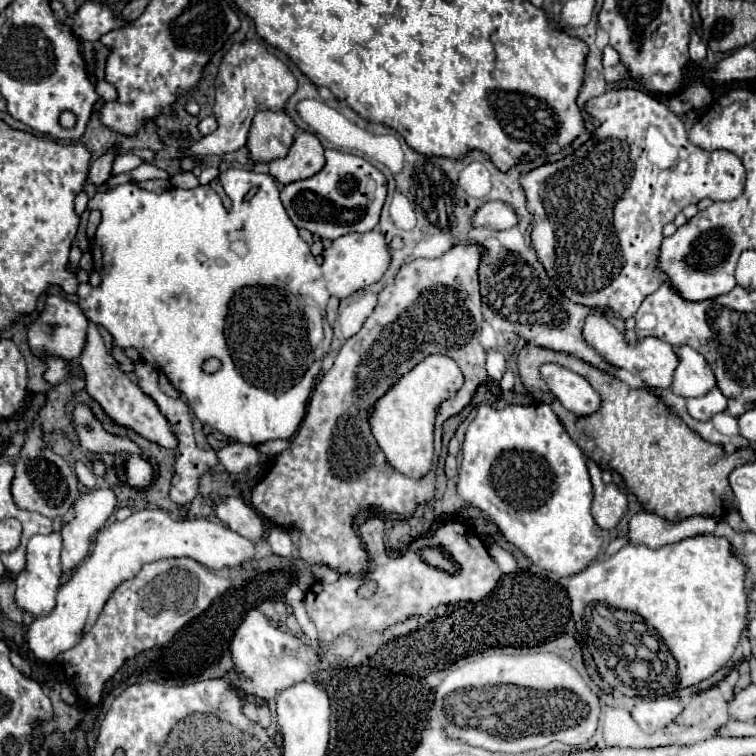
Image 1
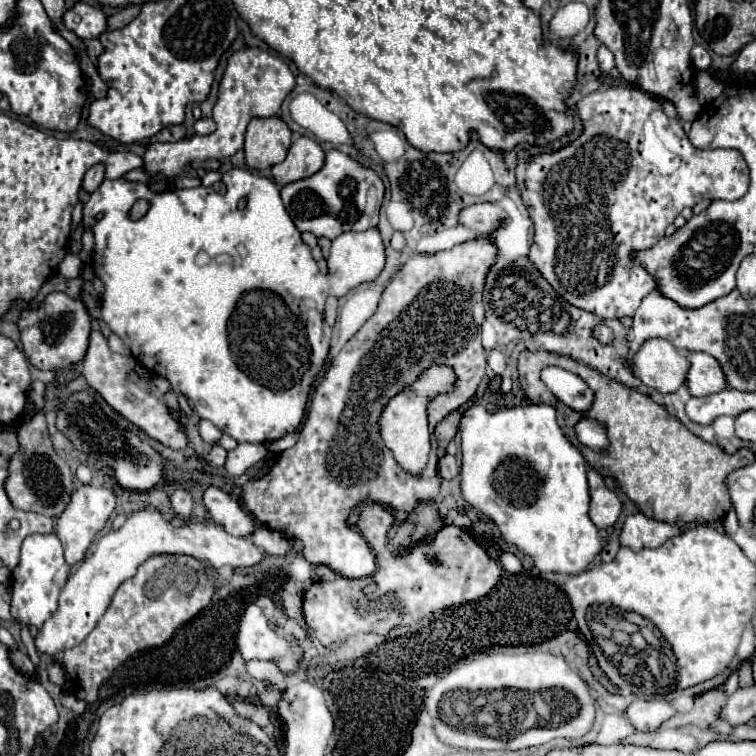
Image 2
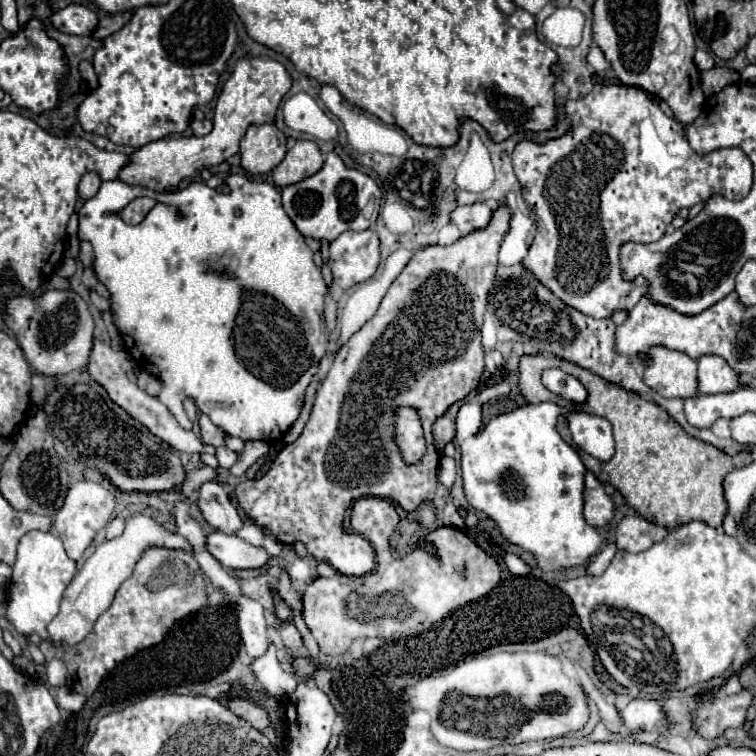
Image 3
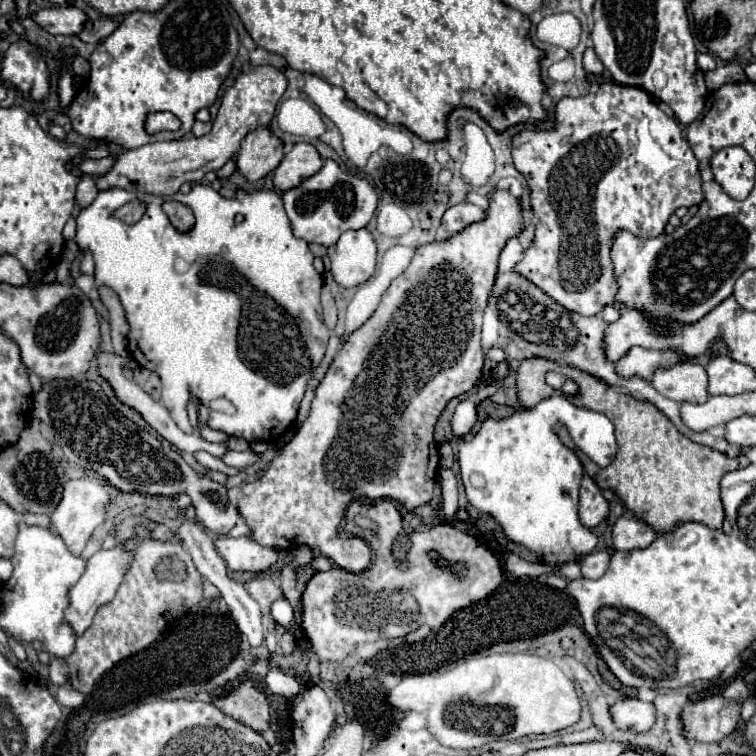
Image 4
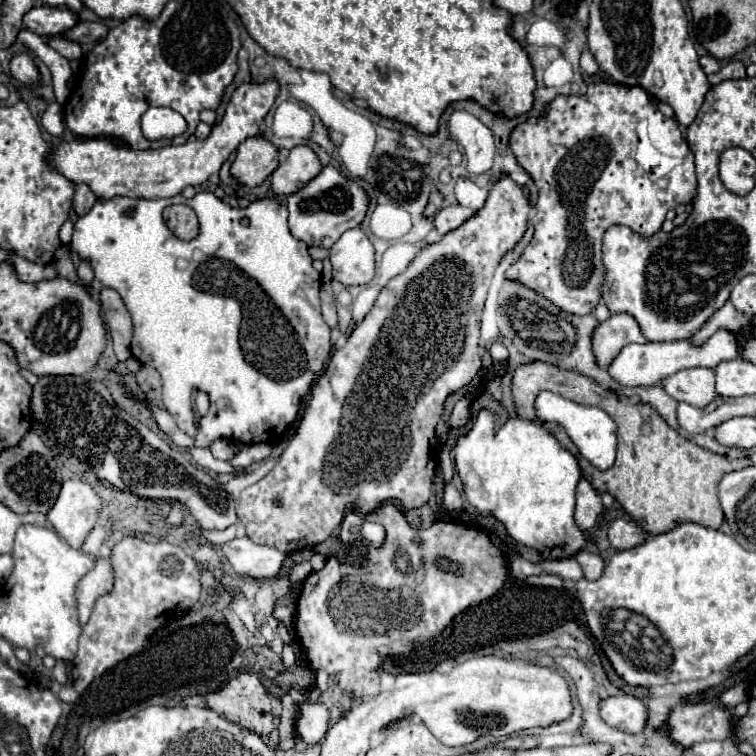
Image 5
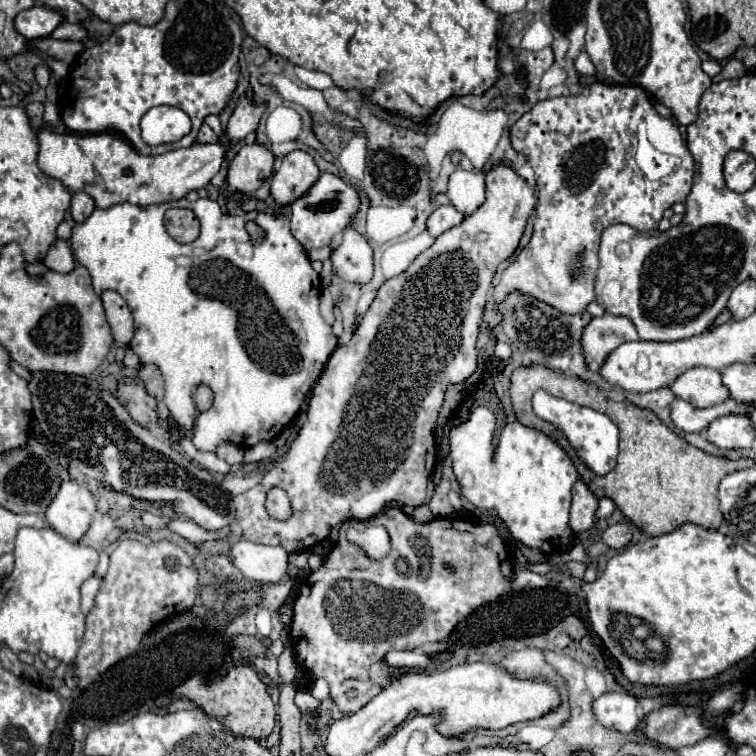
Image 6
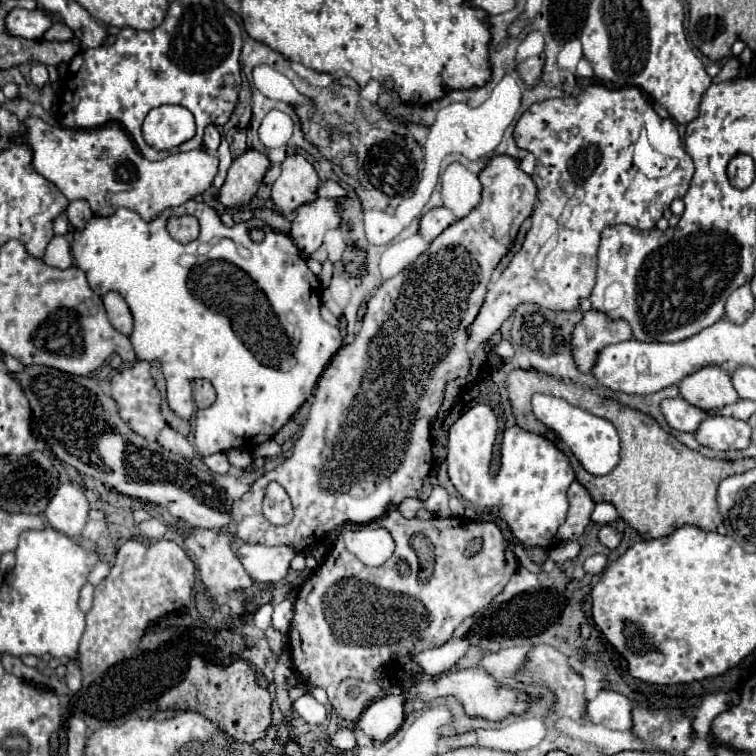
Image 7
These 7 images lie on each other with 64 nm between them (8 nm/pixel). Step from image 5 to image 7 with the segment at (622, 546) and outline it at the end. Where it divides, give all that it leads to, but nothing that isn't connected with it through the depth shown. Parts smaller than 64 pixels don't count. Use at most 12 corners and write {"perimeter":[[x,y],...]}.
{"perimeter":[[606,524],[598,532],[598,540],[606,548],[620,544],[622,534]]}

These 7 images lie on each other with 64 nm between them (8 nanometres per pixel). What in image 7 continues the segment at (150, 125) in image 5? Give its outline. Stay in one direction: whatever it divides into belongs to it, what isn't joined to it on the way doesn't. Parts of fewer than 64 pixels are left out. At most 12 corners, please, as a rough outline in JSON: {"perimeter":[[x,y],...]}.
{"perimeter":[[158,106],[142,126],[156,150],[194,138],[196,124],[184,106]]}

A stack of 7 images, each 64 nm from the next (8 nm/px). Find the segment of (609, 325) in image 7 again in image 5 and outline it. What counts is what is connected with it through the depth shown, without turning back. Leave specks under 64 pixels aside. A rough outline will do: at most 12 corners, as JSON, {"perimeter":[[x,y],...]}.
{"perimeter":[[612,314],[592,332],[600,368],[644,340],[632,316]]}

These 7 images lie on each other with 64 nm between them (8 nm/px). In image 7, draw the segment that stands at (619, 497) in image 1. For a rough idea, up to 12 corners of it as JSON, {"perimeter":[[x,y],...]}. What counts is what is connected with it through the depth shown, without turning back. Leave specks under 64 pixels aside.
{"perimeter":[[578,482],[570,484],[566,522],[556,540],[568,544],[590,524],[592,498]]}

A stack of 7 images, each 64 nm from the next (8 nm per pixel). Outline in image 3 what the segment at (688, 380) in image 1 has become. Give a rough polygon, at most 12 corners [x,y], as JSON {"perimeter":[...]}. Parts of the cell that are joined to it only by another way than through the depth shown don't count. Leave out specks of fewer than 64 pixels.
{"perimeter":[[720,356],[698,358],[700,394],[736,392],[740,376]]}

